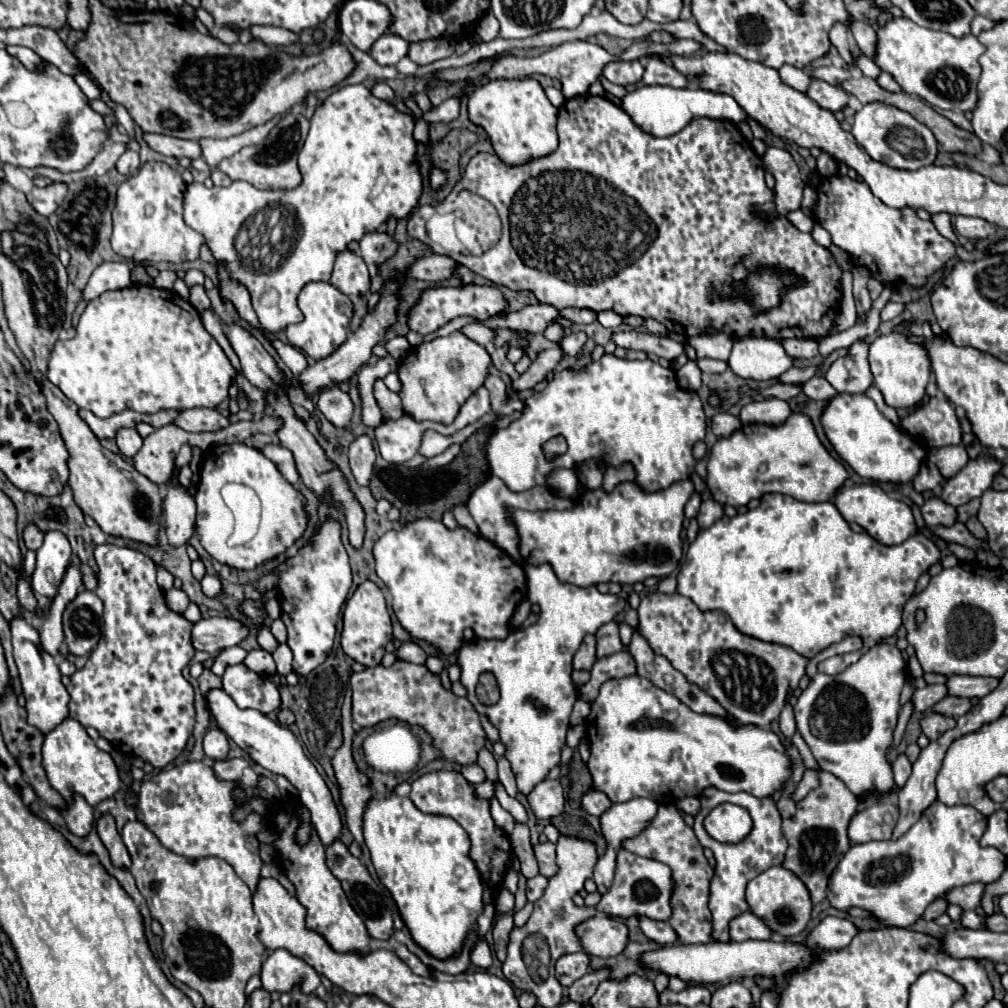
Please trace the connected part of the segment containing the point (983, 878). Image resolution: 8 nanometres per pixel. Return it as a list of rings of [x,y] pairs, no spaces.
[[[942,802],[930,804],[920,820],[896,842],[882,840],[882,842],[866,842],[866,844],[852,844],[850,850],[842,856],[838,866],[834,868],[830,882],[828,882],[828,900],[838,910],[848,910],[852,906],[864,908],[876,918],[880,924],[886,926],[912,926],[924,914],[924,910],[948,890],[956,886],[964,886],[970,882],[996,882],[1002,872],[1006,870],[1006,858],[996,848],[982,848],[978,844],[980,836],[986,828],[986,816],[980,814],[972,806],[944,806]]]

